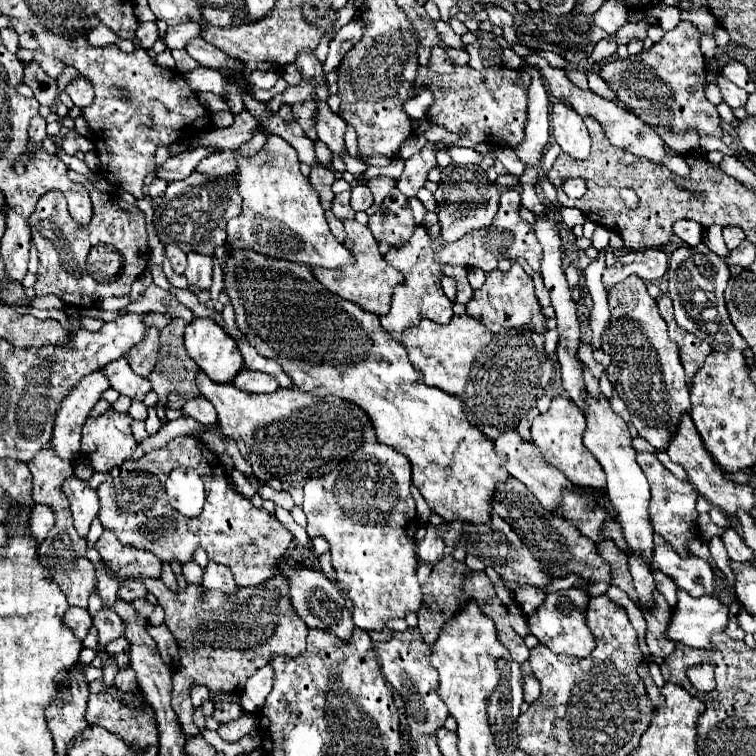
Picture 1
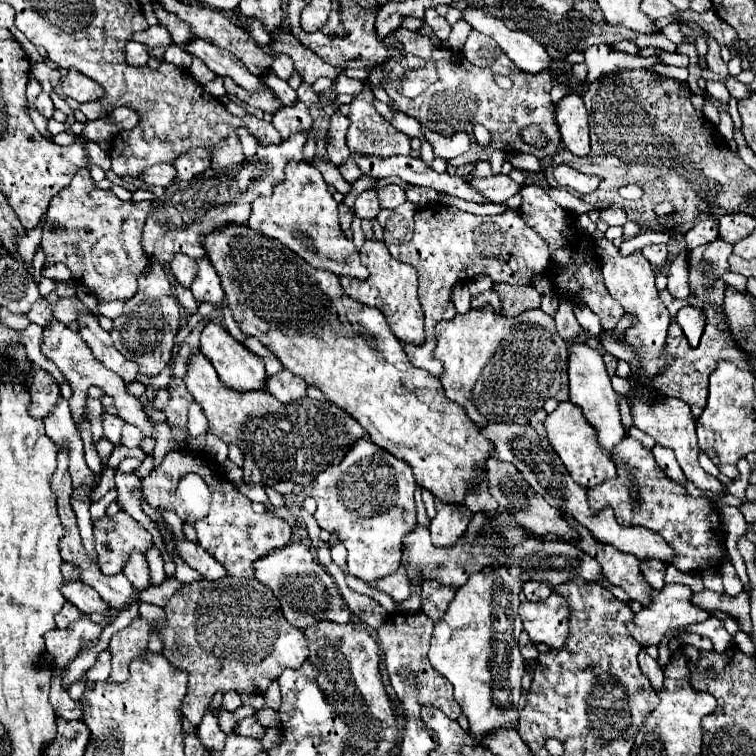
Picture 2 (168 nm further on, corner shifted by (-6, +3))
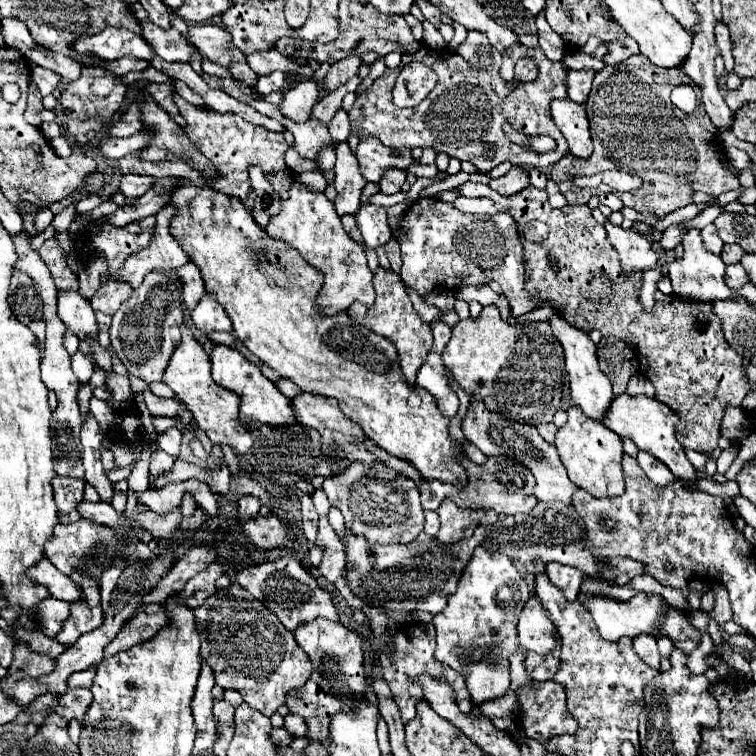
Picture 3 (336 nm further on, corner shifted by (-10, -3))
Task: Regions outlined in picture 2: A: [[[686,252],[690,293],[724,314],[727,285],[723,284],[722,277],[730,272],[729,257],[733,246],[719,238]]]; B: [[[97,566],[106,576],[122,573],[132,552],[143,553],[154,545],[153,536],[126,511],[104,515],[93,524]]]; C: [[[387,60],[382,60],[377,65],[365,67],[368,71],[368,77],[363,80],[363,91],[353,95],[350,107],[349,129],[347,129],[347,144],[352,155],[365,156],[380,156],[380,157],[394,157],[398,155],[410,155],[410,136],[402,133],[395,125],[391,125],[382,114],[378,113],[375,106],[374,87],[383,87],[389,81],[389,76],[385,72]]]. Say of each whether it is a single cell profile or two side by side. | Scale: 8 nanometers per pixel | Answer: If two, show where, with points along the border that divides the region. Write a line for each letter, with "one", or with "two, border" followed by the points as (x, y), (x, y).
A: one
B: one
C: one

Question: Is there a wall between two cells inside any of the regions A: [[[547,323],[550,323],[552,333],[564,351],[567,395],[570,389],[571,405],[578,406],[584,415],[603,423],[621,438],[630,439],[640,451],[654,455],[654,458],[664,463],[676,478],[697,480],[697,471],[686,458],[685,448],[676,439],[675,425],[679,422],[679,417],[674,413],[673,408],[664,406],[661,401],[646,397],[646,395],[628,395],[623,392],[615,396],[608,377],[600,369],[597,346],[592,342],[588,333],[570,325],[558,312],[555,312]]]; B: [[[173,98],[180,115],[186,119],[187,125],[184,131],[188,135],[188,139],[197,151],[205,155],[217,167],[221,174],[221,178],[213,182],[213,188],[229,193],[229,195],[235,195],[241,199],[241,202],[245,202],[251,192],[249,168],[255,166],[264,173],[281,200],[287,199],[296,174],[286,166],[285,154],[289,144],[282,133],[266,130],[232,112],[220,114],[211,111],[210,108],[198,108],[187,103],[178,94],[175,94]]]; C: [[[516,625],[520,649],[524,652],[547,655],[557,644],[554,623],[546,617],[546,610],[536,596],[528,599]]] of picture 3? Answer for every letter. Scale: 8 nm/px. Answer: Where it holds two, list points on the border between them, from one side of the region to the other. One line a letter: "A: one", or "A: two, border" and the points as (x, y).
A: two, border (615, 396), (609, 403), (608, 409), (601, 421)
B: one
C: one

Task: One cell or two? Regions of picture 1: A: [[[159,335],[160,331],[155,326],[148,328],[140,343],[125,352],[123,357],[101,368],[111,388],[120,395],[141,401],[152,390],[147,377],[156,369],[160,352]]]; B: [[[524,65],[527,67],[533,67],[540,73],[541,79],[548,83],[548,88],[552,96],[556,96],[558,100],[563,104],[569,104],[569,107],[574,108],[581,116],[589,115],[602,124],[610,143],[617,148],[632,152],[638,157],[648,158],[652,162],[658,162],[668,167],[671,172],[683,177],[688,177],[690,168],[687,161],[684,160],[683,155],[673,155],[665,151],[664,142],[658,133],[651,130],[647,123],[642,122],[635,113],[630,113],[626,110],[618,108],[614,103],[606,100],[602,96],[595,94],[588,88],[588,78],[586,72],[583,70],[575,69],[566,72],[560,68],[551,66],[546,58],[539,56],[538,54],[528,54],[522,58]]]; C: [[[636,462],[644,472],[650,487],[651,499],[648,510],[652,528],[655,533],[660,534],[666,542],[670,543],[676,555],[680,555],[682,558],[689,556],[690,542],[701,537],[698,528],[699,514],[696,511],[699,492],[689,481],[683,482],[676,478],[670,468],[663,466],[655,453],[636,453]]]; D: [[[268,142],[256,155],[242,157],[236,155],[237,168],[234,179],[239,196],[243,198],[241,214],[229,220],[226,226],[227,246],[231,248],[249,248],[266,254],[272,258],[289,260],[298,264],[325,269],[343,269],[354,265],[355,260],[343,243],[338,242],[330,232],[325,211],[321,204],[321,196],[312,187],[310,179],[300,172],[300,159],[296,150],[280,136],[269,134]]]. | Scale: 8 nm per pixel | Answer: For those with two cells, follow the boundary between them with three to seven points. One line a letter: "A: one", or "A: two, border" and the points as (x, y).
A: two, border (124, 355), (131, 369), (146, 378)
B: two, border (567, 72), (567, 77), (578, 87), (589, 89)
C: one
D: one

